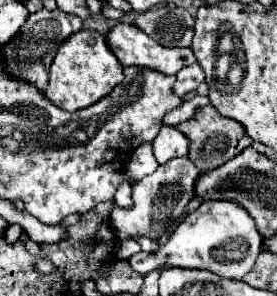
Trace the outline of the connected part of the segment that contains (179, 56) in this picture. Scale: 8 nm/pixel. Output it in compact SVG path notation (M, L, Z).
M132 23L114 25L110 33L106 33L106 43L122 65L150 67L166 75L176 75L182 67L196 63L190 47L162 47Z

